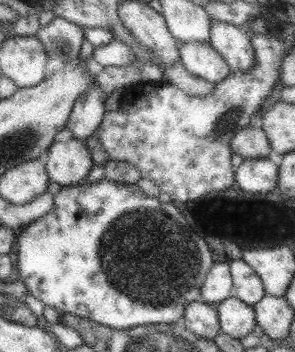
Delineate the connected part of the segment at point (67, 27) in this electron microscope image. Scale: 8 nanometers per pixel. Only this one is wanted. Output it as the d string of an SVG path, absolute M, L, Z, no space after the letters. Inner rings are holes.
M57 16L45 26L40 26L34 36L42 43L48 57L45 78L70 60L78 59L79 47L84 38L82 27Z

